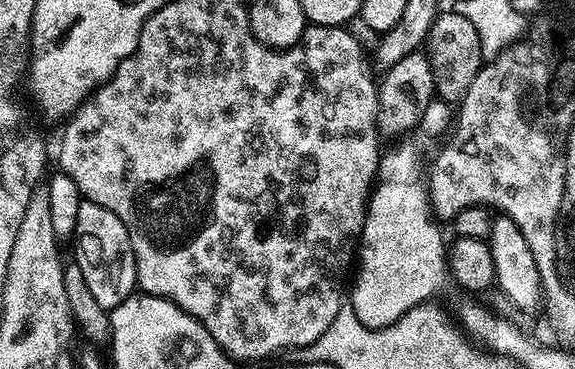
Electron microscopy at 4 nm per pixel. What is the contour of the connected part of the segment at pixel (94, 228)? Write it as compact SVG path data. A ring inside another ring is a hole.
M82 200L76 215L75 230L72 235L74 242L73 261L78 264L84 274L84 281L97 304L107 312L135 293L138 277L132 244L128 240L128 228L120 224L108 208L100 208L100 204Z

